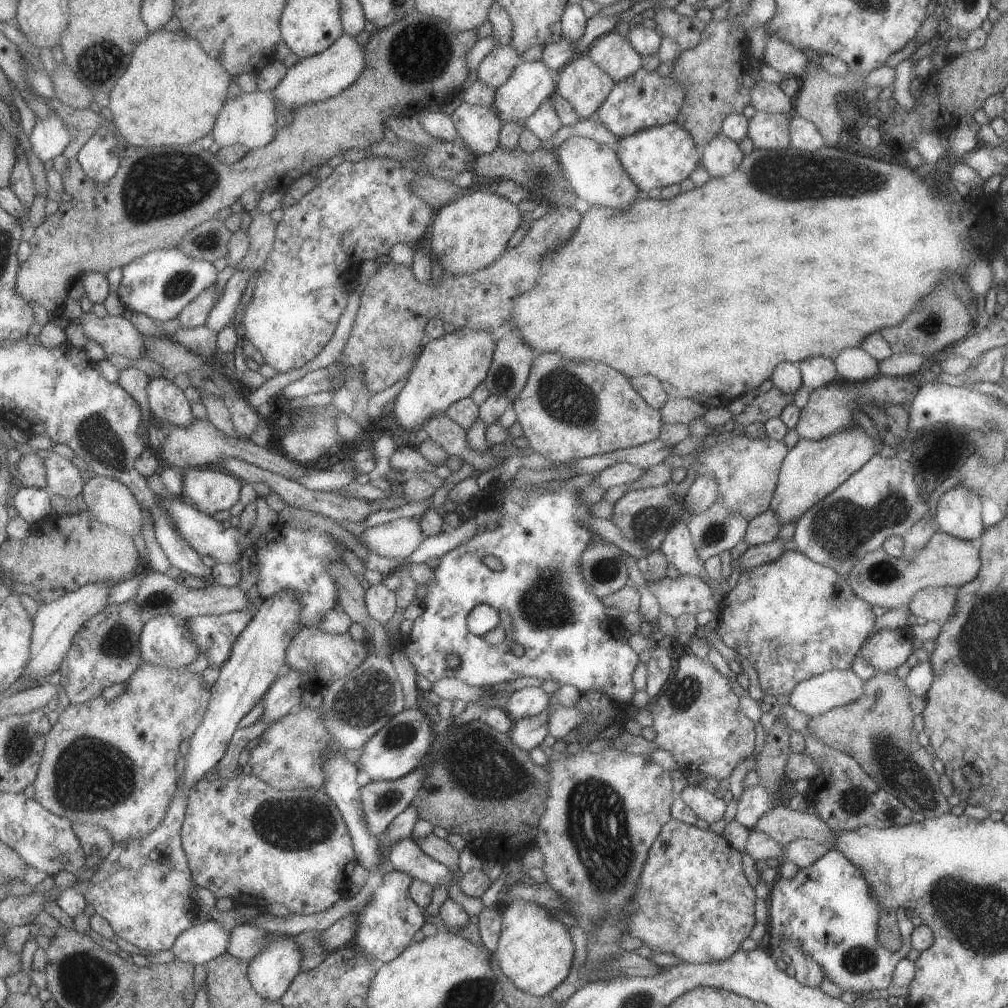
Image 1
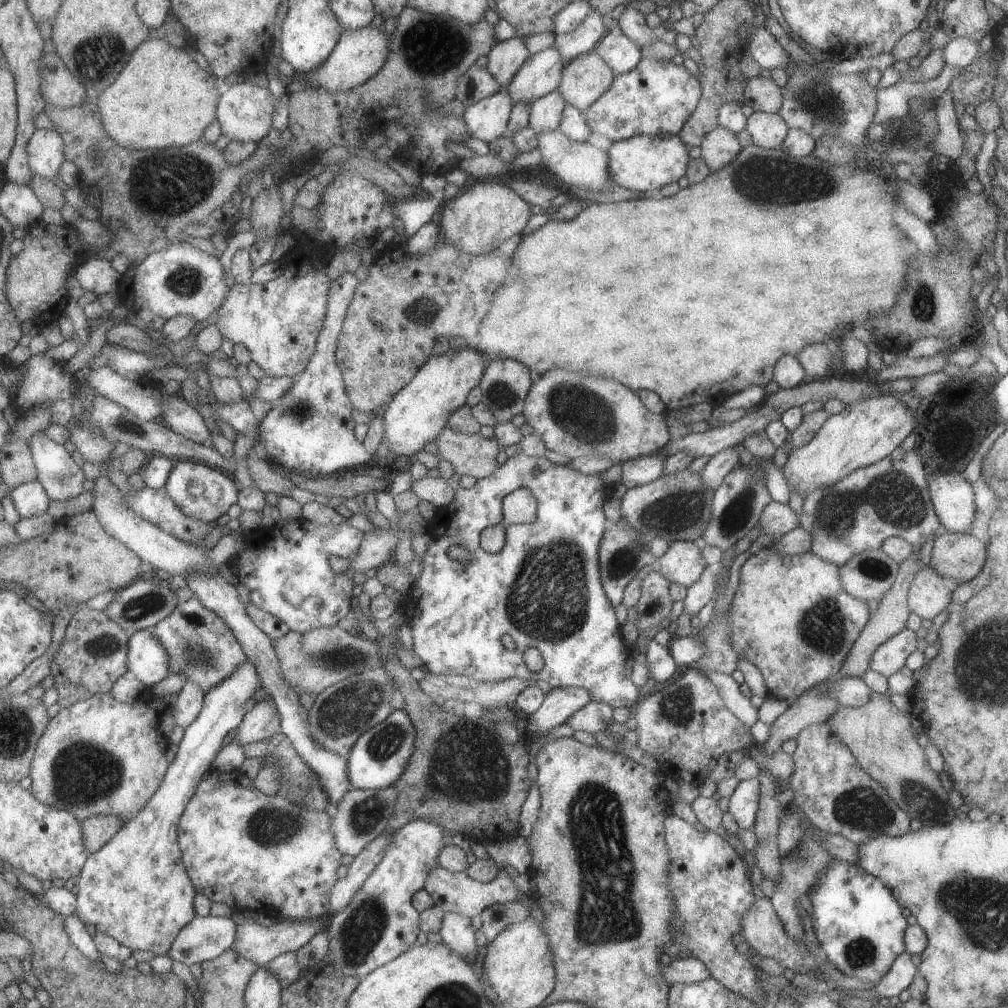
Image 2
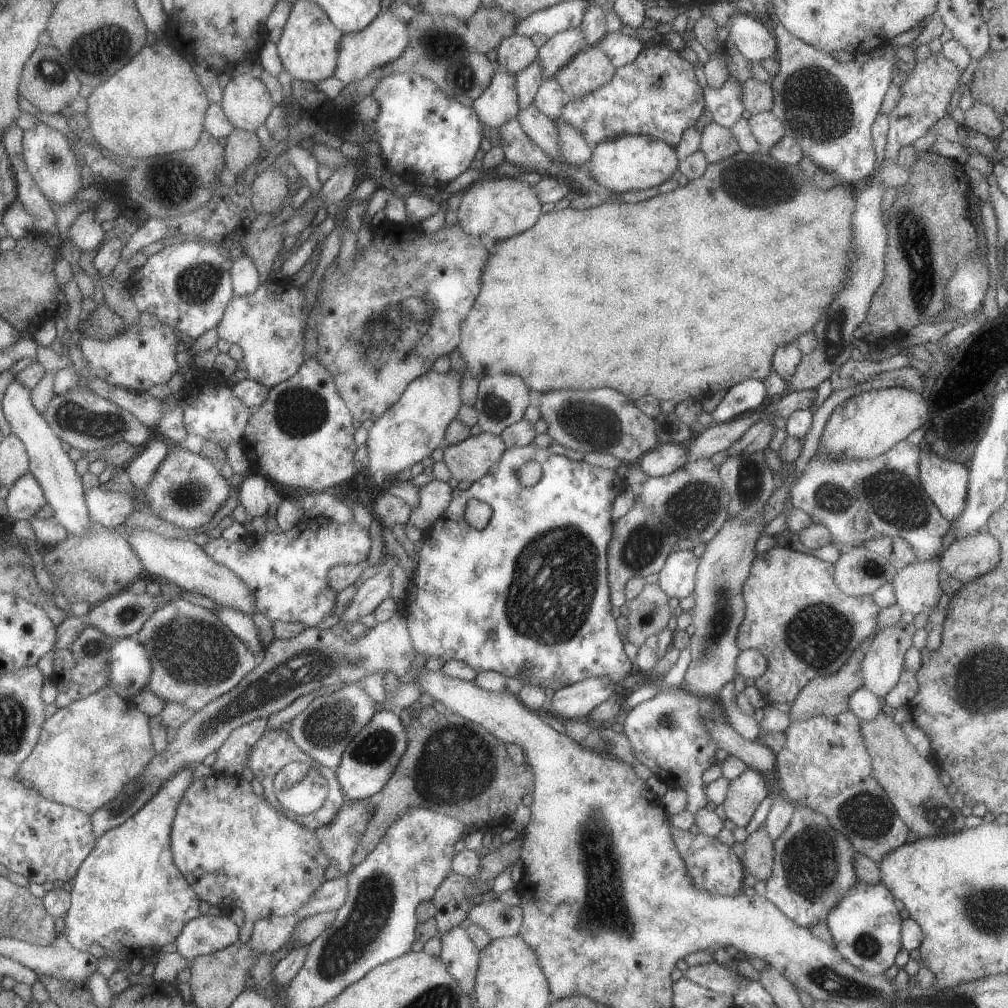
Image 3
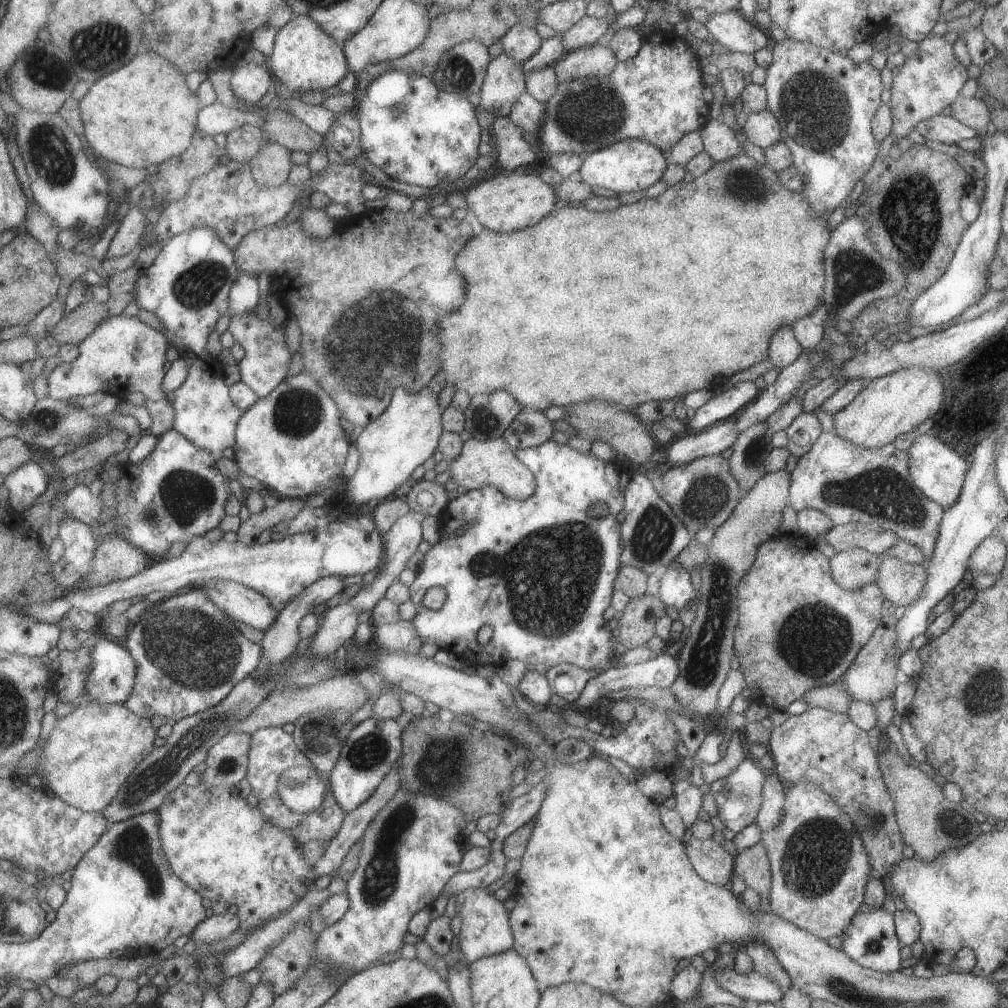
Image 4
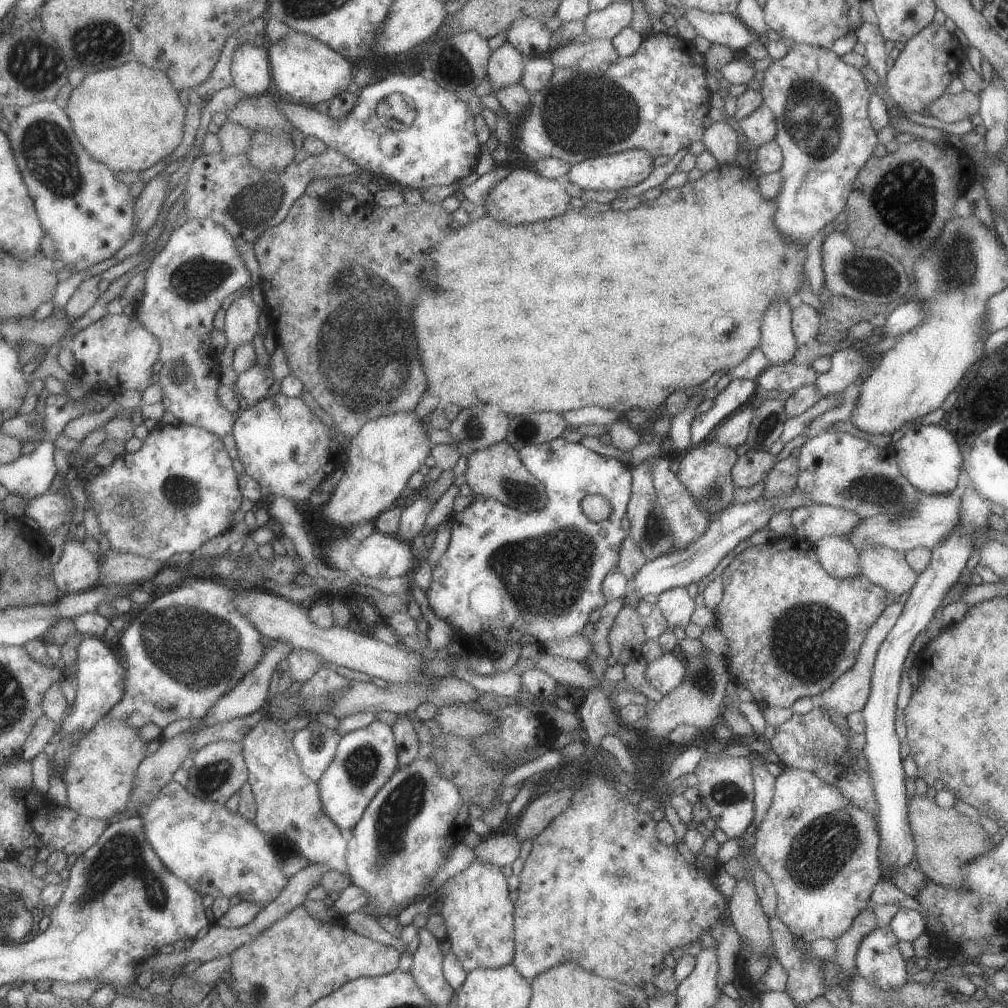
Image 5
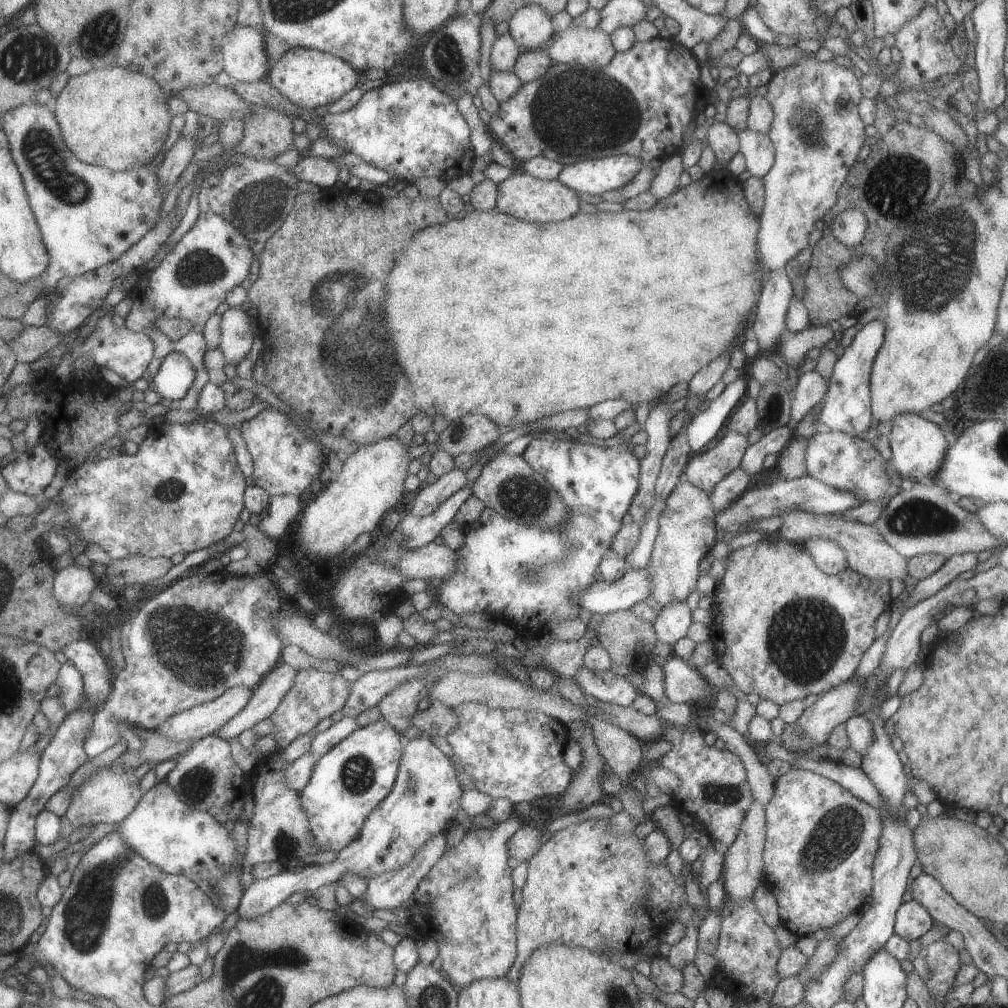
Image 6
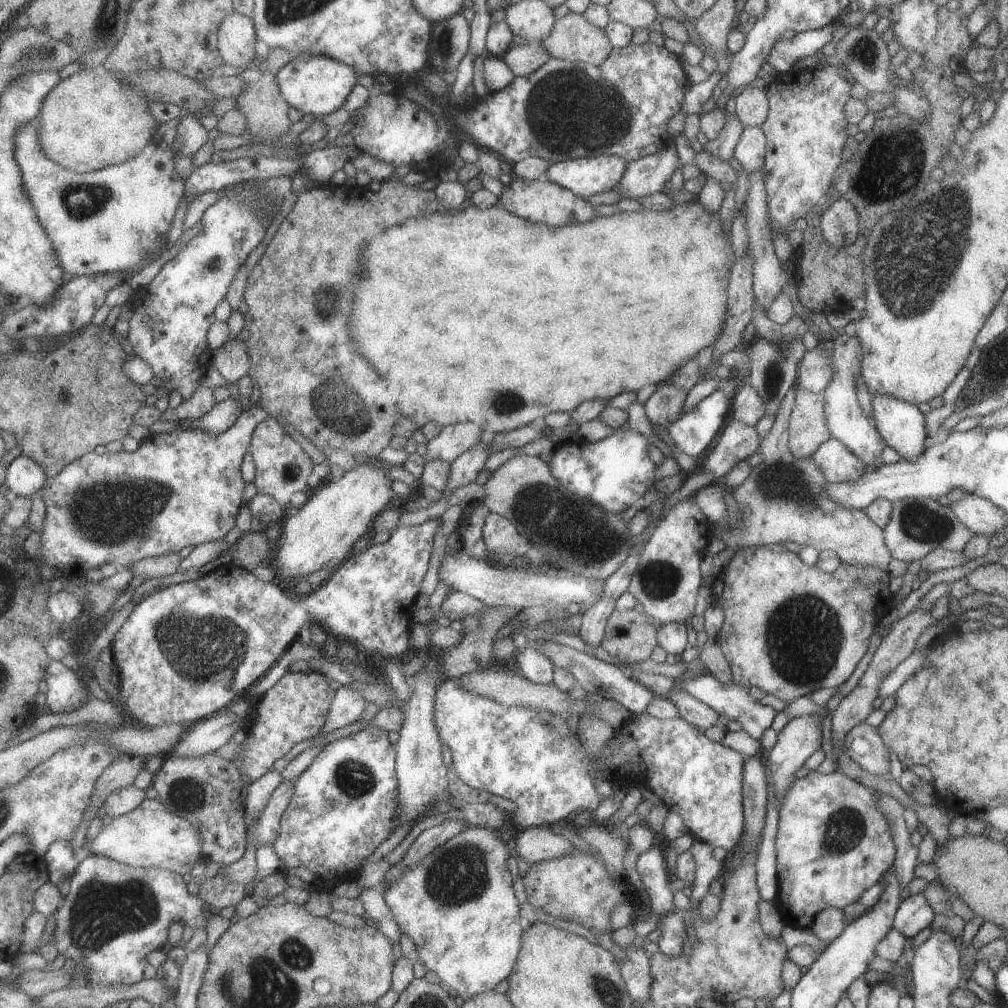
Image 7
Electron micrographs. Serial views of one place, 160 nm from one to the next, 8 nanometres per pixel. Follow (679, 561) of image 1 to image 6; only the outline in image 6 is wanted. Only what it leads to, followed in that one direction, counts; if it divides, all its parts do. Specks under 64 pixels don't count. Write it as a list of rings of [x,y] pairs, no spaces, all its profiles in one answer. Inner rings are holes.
[[[669,601],[663,605],[652,623],[656,639],[673,645],[685,636],[692,621],[692,612],[685,601]]]

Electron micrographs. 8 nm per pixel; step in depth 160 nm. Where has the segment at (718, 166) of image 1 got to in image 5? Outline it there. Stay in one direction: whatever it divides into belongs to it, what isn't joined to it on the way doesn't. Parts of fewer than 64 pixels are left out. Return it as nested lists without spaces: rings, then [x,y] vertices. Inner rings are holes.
[[[713,121],[703,132],[701,142],[718,165],[733,163],[740,148],[735,128],[722,121]]]

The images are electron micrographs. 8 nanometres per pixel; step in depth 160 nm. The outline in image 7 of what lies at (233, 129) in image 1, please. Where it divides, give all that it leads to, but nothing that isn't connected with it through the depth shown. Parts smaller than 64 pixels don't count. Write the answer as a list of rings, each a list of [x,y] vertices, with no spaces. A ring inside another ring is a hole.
[[[236,11],[227,16],[218,33],[224,63],[236,67],[247,66],[253,60],[255,36],[255,27],[249,18]]]

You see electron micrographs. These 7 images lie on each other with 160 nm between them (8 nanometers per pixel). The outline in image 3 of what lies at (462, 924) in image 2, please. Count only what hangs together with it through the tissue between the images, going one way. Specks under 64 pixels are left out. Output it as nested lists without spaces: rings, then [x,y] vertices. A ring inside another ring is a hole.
[[[454,926],[439,938],[442,946],[439,954],[441,962],[457,981],[460,991],[473,998],[478,948],[471,942],[463,926]]]

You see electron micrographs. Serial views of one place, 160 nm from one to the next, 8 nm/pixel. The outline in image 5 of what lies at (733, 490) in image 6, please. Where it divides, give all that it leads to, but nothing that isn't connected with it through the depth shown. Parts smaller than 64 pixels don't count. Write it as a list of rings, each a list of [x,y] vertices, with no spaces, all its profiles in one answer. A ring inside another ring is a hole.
[[[753,450],[739,456],[730,471],[733,488],[745,489],[760,480],[764,481],[774,466],[774,459],[777,463],[777,458],[767,452],[753,452]]]

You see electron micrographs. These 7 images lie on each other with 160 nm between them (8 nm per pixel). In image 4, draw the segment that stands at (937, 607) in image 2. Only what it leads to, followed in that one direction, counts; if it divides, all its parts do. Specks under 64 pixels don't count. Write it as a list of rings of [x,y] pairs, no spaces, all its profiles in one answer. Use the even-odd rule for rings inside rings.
[[[882,556],[881,560],[875,584],[882,592],[884,598],[892,602],[893,607],[899,605],[908,607],[911,603],[919,599],[927,576],[924,566],[904,563],[895,557]]]

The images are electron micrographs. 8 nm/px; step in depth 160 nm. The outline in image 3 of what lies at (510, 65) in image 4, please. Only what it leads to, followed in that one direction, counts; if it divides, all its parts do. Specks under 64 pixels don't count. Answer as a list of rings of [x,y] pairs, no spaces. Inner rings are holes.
[[[495,66],[490,83],[471,102],[470,107],[483,127],[498,129],[504,122],[516,118],[520,110],[515,77],[506,70]]]

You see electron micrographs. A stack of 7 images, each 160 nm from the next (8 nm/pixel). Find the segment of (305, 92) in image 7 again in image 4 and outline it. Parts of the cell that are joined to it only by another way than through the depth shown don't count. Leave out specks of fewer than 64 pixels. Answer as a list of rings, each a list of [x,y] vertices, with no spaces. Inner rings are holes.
[[[294,15],[294,17],[277,29],[274,36],[273,52],[267,66],[277,81],[283,83],[291,93],[307,90],[321,90],[336,85],[348,72],[341,45],[337,44],[310,16]]]

